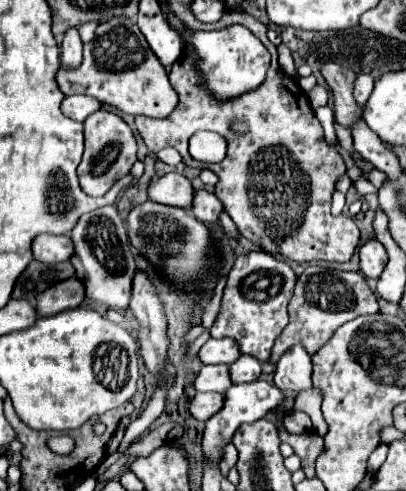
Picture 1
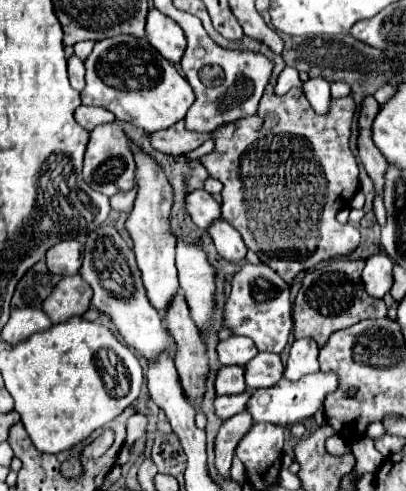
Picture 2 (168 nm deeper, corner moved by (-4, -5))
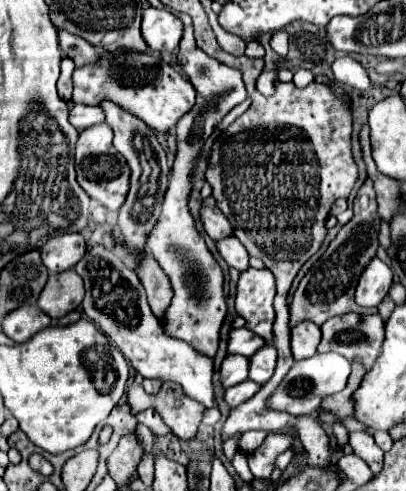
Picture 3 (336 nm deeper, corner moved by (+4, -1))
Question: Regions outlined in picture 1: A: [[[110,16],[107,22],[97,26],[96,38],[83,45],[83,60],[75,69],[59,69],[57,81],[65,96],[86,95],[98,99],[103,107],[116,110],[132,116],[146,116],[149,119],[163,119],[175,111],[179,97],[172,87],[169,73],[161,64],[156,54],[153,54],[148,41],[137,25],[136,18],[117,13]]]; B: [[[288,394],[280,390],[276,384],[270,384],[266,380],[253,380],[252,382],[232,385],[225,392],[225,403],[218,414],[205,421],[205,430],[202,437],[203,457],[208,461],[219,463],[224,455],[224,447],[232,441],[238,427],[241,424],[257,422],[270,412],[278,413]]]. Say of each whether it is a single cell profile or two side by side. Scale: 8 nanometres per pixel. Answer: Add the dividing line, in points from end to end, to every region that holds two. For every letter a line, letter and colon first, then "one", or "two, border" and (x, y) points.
A: one
B: one

